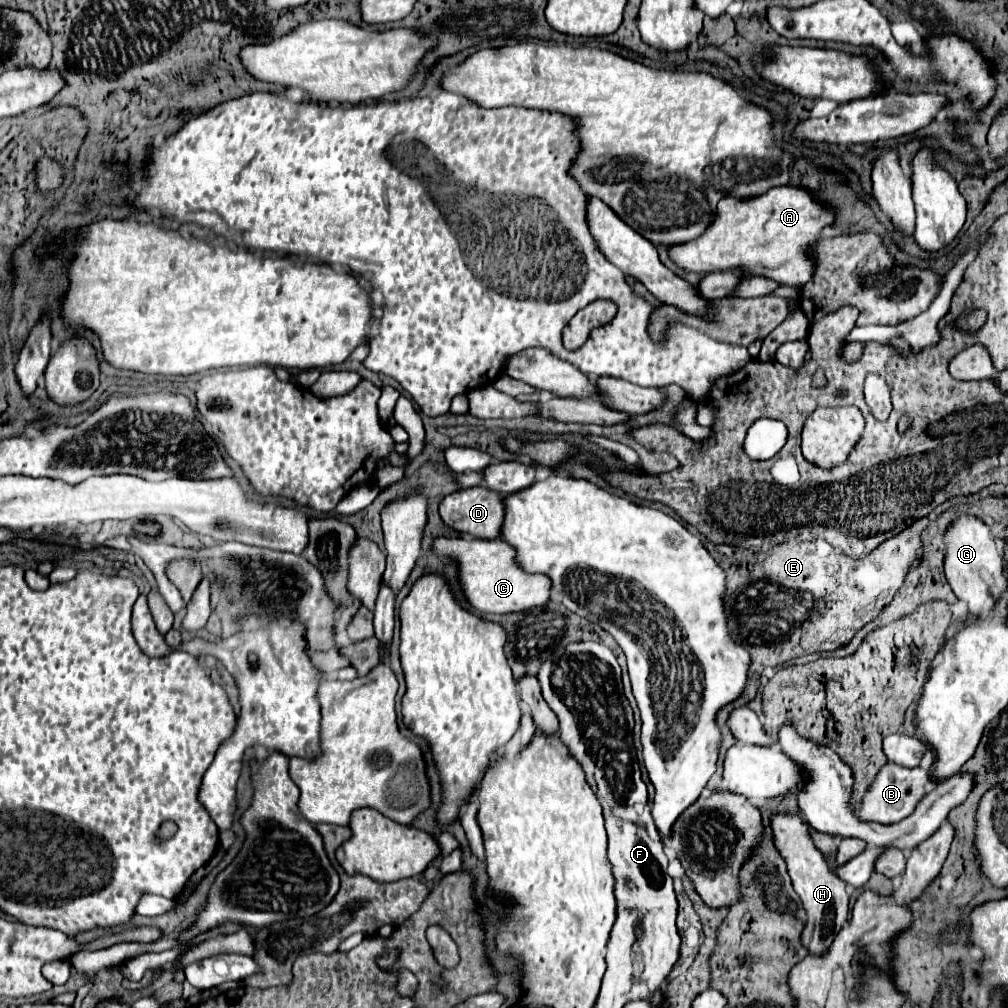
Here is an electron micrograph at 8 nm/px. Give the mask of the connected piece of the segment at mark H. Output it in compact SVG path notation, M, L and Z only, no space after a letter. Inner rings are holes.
M772 816L774 838L778 842L778 852L784 856L788 864L788 874L792 878L792 886L802 900L802 906L808 914L808 922L800 934L800 944L814 956L822 956L834 942L834 936L840 932L848 918L848 894L846 884L838 880L822 854L814 848L808 826L798 816ZM836 914L836 916L834 916Z

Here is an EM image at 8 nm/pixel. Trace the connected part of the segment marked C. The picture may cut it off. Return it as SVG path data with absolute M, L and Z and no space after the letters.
M440 536L432 540L432 552L436 556L452 558L458 564L460 588L466 596L466 602L478 612L506 614L528 610L546 604L550 596L550 578L542 574L520 572L520 568L514 564L514 550L500 538L482 540L474 536L458 536L458 538Z

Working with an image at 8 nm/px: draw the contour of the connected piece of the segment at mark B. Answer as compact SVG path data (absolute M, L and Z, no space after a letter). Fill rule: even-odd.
M884 764L876 778L872 780L862 806L858 810L858 818L862 822L878 822L878 824L894 824L900 822L902 818L910 816L916 808L916 804L922 800L926 794L926 782L928 782L928 772L922 768L904 768L898 764Z

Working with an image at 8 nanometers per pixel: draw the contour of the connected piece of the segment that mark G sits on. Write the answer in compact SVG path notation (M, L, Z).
M968 512L956 514L944 532L944 544L944 574L952 592L968 604L968 610L974 616L978 616L978 612L986 612L986 608L992 608L994 600L1002 594L1002 588L1006 588L1006 568L1002 552L998 550L998 544L986 522Z

